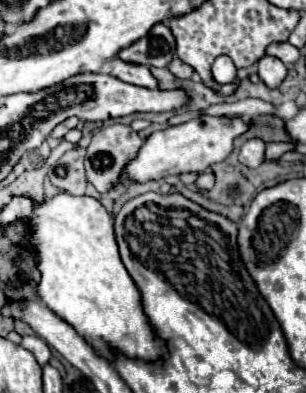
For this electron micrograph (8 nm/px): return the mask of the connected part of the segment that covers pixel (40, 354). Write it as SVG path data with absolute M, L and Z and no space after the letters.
M24 336L22 338L22 346L34 354L34 358L38 360L40 366L46 366L48 360L52 358L52 352L50 352L48 344L38 336Z

